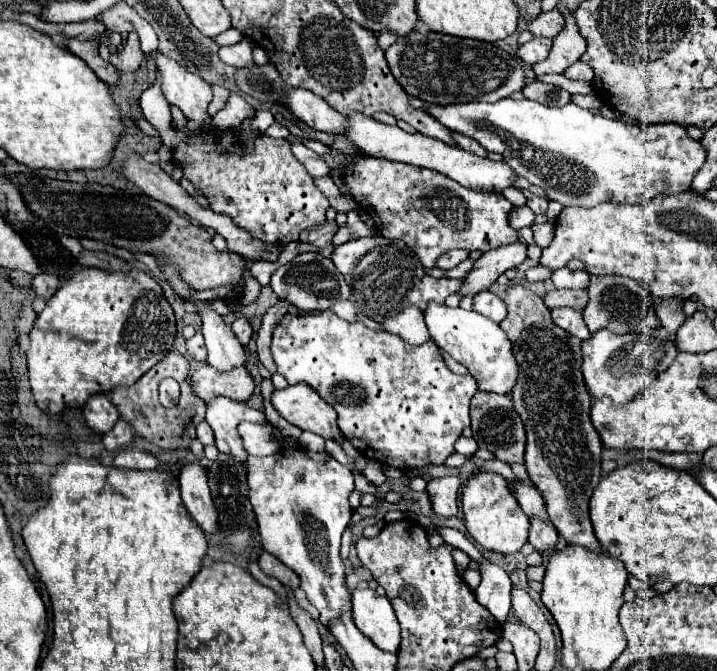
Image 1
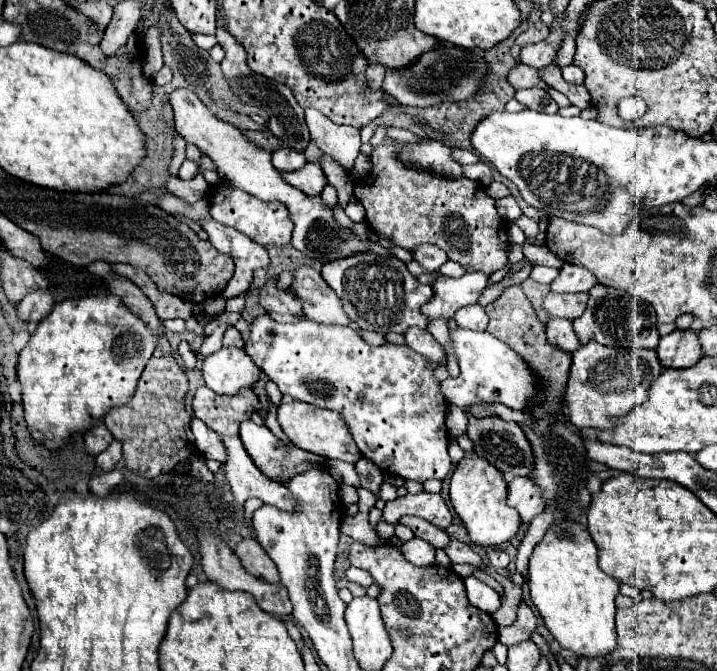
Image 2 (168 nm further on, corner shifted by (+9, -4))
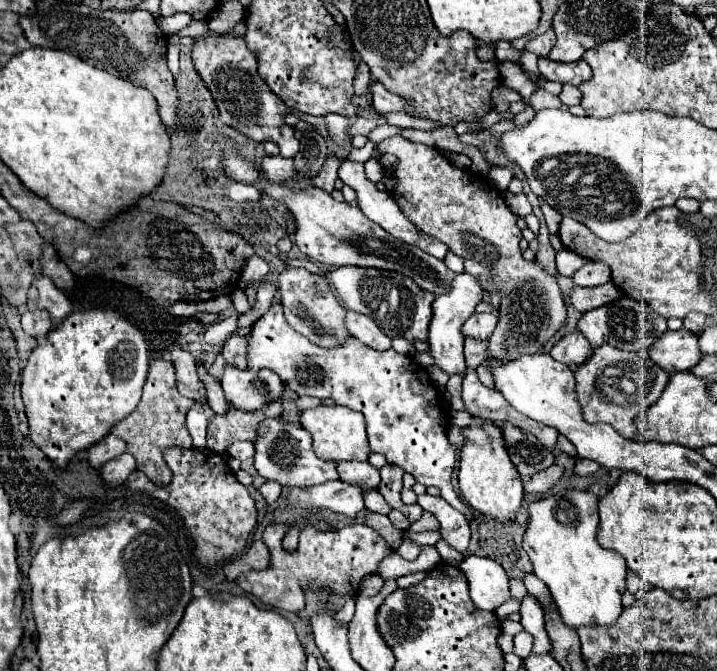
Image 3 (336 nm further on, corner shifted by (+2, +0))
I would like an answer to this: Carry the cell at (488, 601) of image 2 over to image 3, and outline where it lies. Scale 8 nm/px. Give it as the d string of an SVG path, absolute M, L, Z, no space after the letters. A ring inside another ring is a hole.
M470 555L460 563L460 571L470 583L470 597L478 609L494 611L510 597L508 575L494 559Z

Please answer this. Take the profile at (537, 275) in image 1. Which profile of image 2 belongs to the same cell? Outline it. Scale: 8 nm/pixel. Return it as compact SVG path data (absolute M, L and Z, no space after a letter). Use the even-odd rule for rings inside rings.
M535 267L531 271L531 277L537 281L537 283L551 283L555 277L559 275L559 269L553 269L553 267Z

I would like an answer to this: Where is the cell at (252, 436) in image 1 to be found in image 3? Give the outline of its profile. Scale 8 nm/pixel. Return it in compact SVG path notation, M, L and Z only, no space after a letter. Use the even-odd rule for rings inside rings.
M264 419L258 427L258 437L254 445L256 445L254 467L264 479L278 481L284 487L310 487L310 485L320 485L330 479L338 479L336 463L318 459L314 455L312 437L302 427L296 427L282 419Z

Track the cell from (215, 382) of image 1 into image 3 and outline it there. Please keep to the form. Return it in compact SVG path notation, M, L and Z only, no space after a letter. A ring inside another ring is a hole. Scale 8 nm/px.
M270 401L256 411L228 407L226 413L214 415L208 423L208 449L222 453L232 441L254 441L258 423L266 417L280 417L280 413L280 401Z

